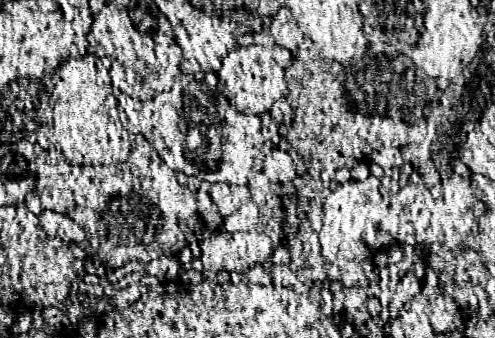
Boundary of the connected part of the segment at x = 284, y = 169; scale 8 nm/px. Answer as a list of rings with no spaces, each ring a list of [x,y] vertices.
[[[277,147],[277,149],[271,149],[271,151],[265,155],[263,173],[267,175],[267,179],[269,179],[271,183],[291,181],[291,179],[295,177],[295,169],[293,169],[293,163],[291,163],[289,153],[287,153],[287,151],[281,151],[279,147]]]

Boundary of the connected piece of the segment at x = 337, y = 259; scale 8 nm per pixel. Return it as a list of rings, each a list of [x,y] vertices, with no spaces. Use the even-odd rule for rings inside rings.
[[[451,173],[447,179],[443,179],[441,183],[427,187],[427,185],[405,185],[401,187],[397,193],[389,193],[383,189],[381,181],[373,175],[369,175],[365,181],[347,181],[337,185],[325,199],[323,203],[323,229],[319,235],[321,241],[321,253],[323,257],[341,267],[345,273],[353,273],[355,271],[355,279],[341,279],[341,283],[345,287],[357,285],[359,277],[361,277],[361,263],[367,259],[369,255],[369,247],[375,250],[377,247],[387,246],[393,241],[393,237],[400,244],[407,243],[414,246],[416,244],[415,235],[417,233],[427,233],[433,239],[445,239],[445,247],[449,247],[453,253],[457,253],[459,247],[473,247],[475,251],[479,249],[479,237],[475,233],[475,223],[473,223],[473,203],[475,203],[475,195],[469,187],[469,179],[461,177],[457,173]]]

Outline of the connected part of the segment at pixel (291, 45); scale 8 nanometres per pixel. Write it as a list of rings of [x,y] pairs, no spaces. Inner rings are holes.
[[[283,7],[273,15],[273,21],[271,21],[271,27],[269,27],[267,35],[273,39],[275,45],[279,45],[279,47],[283,47],[283,49],[287,49],[291,53],[303,41],[303,35],[299,33],[291,11],[287,11]]]

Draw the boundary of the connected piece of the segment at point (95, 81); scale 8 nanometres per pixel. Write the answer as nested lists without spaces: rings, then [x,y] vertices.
[[[85,55],[81,59],[67,59],[65,63],[61,63],[53,77],[53,113],[51,113],[51,121],[53,121],[53,135],[57,141],[57,147],[61,149],[61,153],[65,155],[67,163],[71,167],[75,165],[111,165],[111,163],[121,163],[127,161],[129,157],[129,131],[123,127],[123,123],[119,121],[119,111],[117,111],[117,97],[111,89],[109,83],[109,73],[111,69],[111,61],[109,57],[95,57],[95,55]]]

